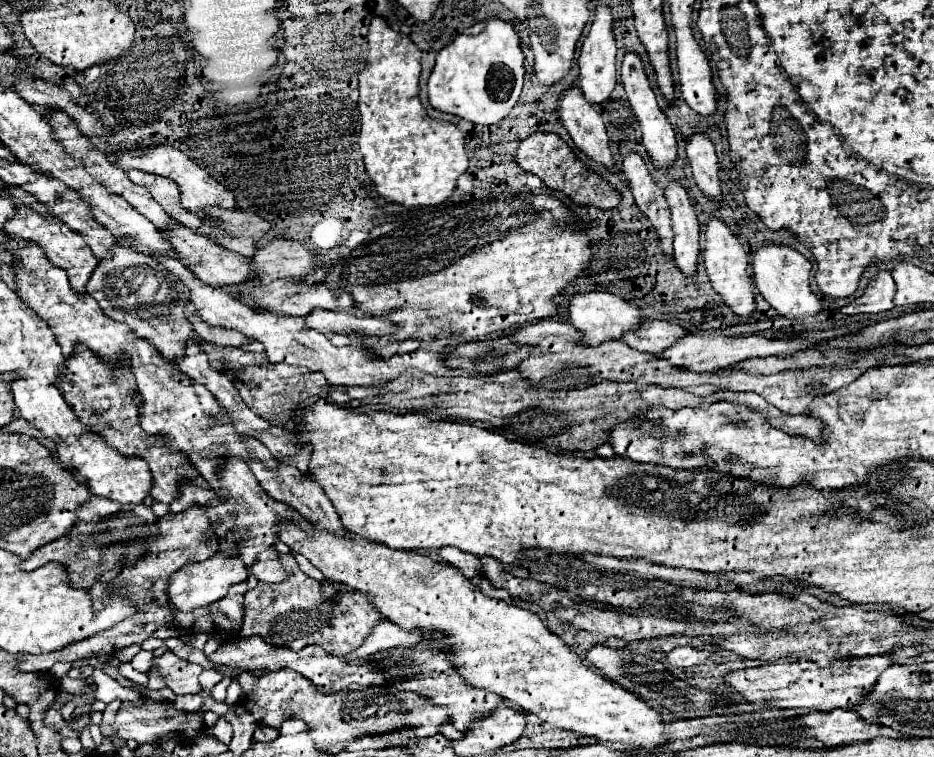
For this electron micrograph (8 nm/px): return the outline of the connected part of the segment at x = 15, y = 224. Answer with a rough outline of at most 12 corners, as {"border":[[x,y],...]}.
{"border":[[13,199],[17,213],[3,231],[37,243],[83,293],[97,259],[55,217]]}

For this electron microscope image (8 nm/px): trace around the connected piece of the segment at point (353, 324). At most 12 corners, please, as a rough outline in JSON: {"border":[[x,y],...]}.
{"border":[[313,311],[307,327],[319,333],[391,335],[395,325],[359,313]]}

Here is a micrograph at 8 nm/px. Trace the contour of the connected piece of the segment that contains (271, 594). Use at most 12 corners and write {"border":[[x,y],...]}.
{"border":[[295,569],[247,591],[241,637],[355,651],[381,621],[365,595],[329,601]]}

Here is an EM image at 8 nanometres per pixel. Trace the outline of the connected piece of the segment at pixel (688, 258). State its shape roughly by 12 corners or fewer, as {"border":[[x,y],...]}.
{"border":[[671,183],[665,199],[675,233],[675,265],[693,277],[699,221],[687,189]]}

